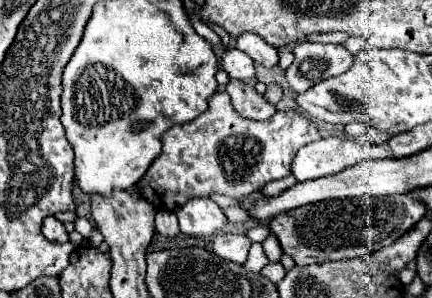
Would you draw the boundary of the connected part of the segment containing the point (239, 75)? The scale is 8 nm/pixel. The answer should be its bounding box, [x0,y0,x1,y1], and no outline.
[220,47,254,81]

